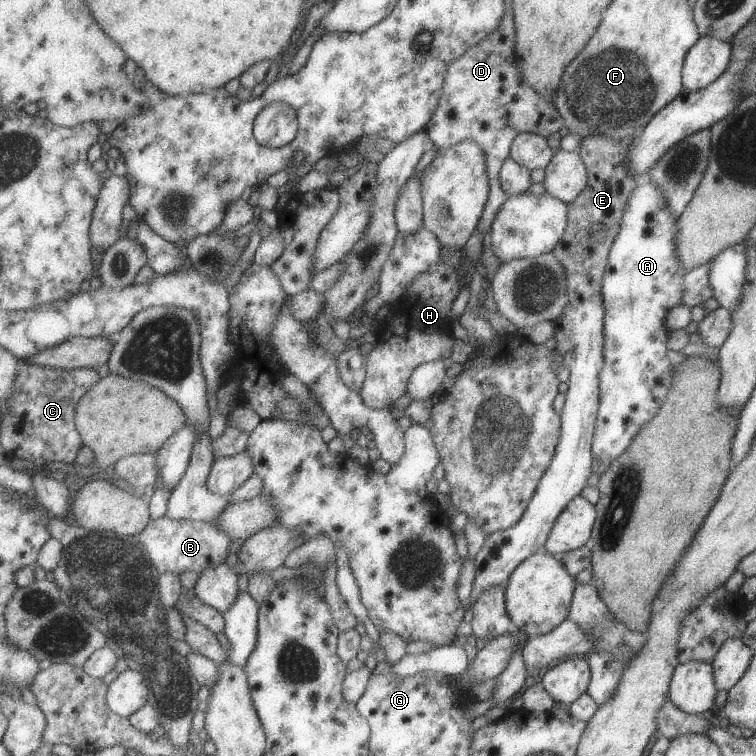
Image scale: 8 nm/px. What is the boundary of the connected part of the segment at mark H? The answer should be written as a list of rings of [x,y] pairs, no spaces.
[[[443,261],[435,263],[427,272],[415,277],[400,303],[385,306],[389,310],[395,310],[390,321],[374,320],[367,350],[367,378],[361,390],[364,403],[369,408],[390,408],[397,398],[408,394],[411,375],[422,364],[451,358],[455,342],[450,323],[458,321],[453,314],[453,306],[463,285],[463,277],[457,269]]]

